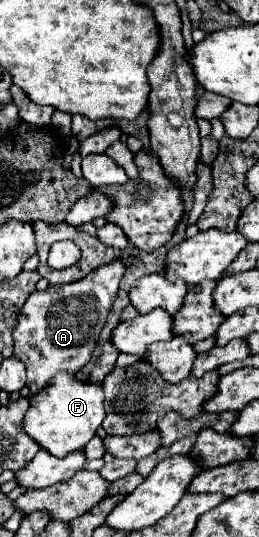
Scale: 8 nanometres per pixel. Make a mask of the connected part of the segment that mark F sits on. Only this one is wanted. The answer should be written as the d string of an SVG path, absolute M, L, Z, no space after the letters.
M59 371L49 381L49 387L29 397L29 409L23 419L23 429L51 455L63 457L71 451L85 447L95 435L97 427L103 423L103 419L105 409L101 385L95 385L91 381L79 381L75 375Z

